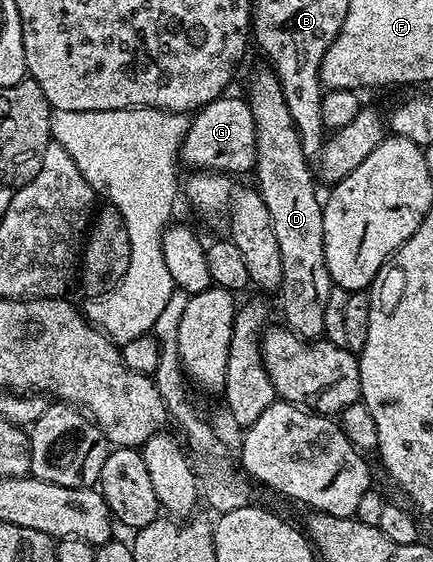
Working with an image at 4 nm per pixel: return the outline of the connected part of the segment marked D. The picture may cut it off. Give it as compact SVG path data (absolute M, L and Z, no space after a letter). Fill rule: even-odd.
M263 63L263 66L260 67L260 69L255 69L252 71L251 74L247 77L247 93L245 92L245 100L247 102L247 105L249 108L252 109L252 115L253 115L253 123L256 125L256 159L255 159L255 165L253 168L253 176L255 175L256 179L259 180L257 182L257 188L259 191L259 194L261 195L261 199L265 203L265 208L269 211L269 220L273 223L273 231L275 233L275 236L277 238L277 248L281 251L281 279L283 280L282 283L279 284L279 288L277 290L277 296L279 296L279 301L281 304L283 304L283 317L282 320L285 322L287 328L292 329L292 331L297 334L298 337L305 337L308 339L319 339L323 337L323 328L325 327L325 307L329 304L329 291L333 287L331 284L331 276L329 275L329 267L325 267L325 227L323 226L323 201L321 200L321 197L318 197L317 194L315 194L315 185L317 186L316 178L313 176L313 169L311 166L311 169L309 166L309 159L304 156L303 154L303 148L301 147L301 139L299 138L299 132L297 131L297 127L293 123L293 119L289 115L289 106L285 103L285 95L281 91L281 83L277 79L277 75L275 74L275 70L271 68L270 64Z

